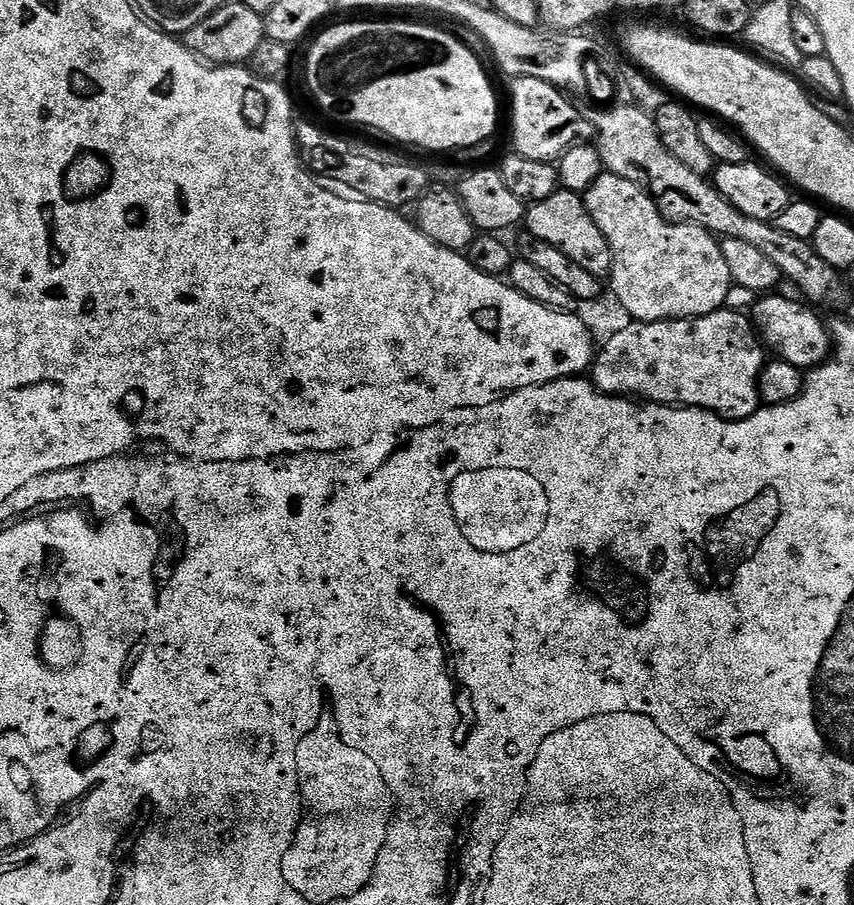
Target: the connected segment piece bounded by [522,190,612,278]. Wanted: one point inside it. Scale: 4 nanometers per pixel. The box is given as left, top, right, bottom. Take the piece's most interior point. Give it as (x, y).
(562, 219)

